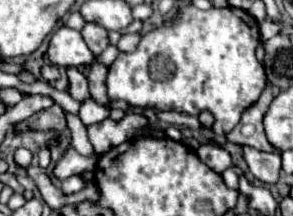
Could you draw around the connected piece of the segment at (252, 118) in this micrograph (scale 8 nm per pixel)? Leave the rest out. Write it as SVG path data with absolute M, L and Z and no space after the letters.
M268 83L261 98L253 106L249 106L249 110L245 110L241 122L227 134L227 140L239 146L251 146L263 152L277 152L267 142L265 132L263 132L263 116L267 114L271 100L273 100L272 85Z

